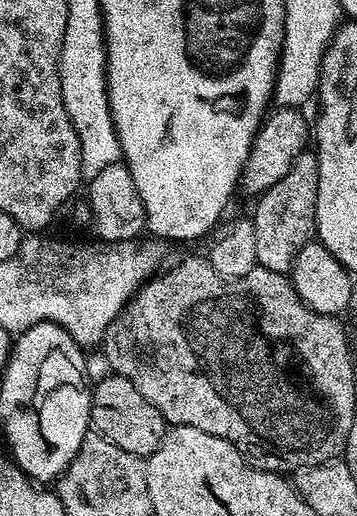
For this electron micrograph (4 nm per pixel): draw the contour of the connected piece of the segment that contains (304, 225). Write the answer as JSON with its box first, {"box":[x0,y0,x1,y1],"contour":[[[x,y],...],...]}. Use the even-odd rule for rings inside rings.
{"box":[251,149,317,272],"contour":[[[306,149],[299,157],[295,157],[285,176],[262,193],[256,200],[257,208],[251,212],[255,225],[255,257],[260,266],[268,271],[288,272],[299,249],[303,249],[303,245],[310,242],[314,234],[316,200],[317,157],[312,150]]]}

